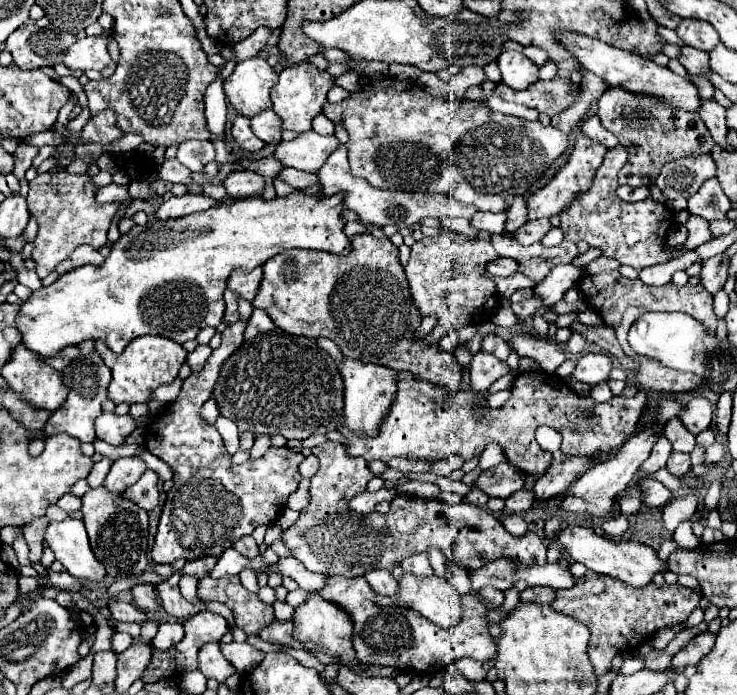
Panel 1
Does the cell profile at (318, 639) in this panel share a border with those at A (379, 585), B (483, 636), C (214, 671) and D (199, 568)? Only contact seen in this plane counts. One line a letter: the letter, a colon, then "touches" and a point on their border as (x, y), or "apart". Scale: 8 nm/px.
A: apart
B: touches (350, 619)
C: apart
D: apart

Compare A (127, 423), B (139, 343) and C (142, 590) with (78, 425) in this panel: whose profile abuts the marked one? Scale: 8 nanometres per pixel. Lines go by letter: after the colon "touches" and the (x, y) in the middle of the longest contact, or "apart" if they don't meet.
A: touches (93, 424)
B: touches (107, 368)
C: apart

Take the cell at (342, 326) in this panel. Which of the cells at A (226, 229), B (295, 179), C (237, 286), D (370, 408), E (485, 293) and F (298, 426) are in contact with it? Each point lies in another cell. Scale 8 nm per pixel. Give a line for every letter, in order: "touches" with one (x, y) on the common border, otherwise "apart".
A: touches (311, 249)
B: apart
C: touches (259, 284)
D: touches (371, 362)
E: touches (410, 293)
F: touches (293, 333)

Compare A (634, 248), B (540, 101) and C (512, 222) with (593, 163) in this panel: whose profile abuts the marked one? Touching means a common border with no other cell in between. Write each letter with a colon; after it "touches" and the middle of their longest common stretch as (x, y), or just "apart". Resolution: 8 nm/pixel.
A: touches (590, 184)
B: apart
C: touches (527, 208)

